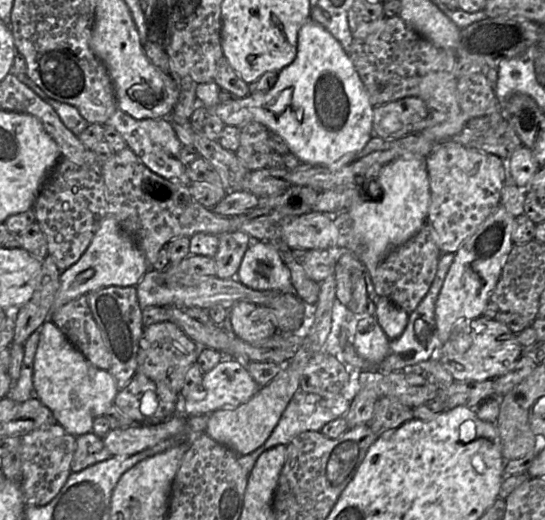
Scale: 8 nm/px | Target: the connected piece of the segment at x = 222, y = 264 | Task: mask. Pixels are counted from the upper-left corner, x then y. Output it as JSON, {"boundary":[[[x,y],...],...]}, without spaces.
{"boundary":[[[242,231],[219,235],[219,245],[214,256],[216,276],[224,279],[236,276],[243,256],[252,241],[252,238]]]}

